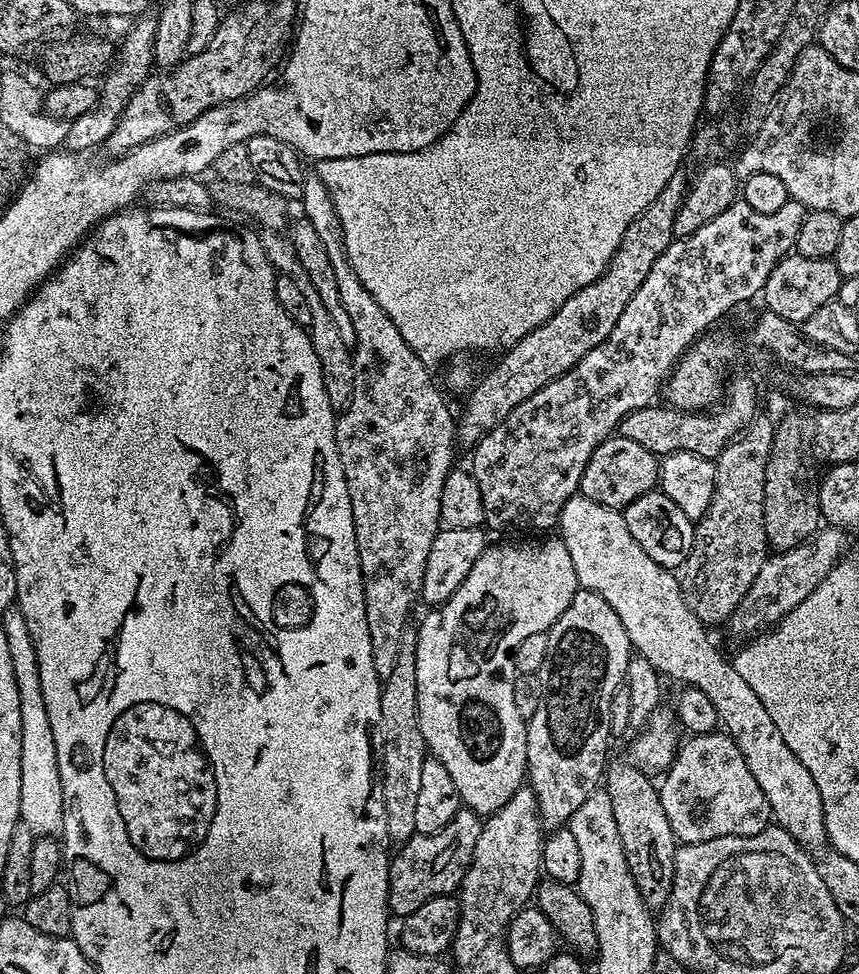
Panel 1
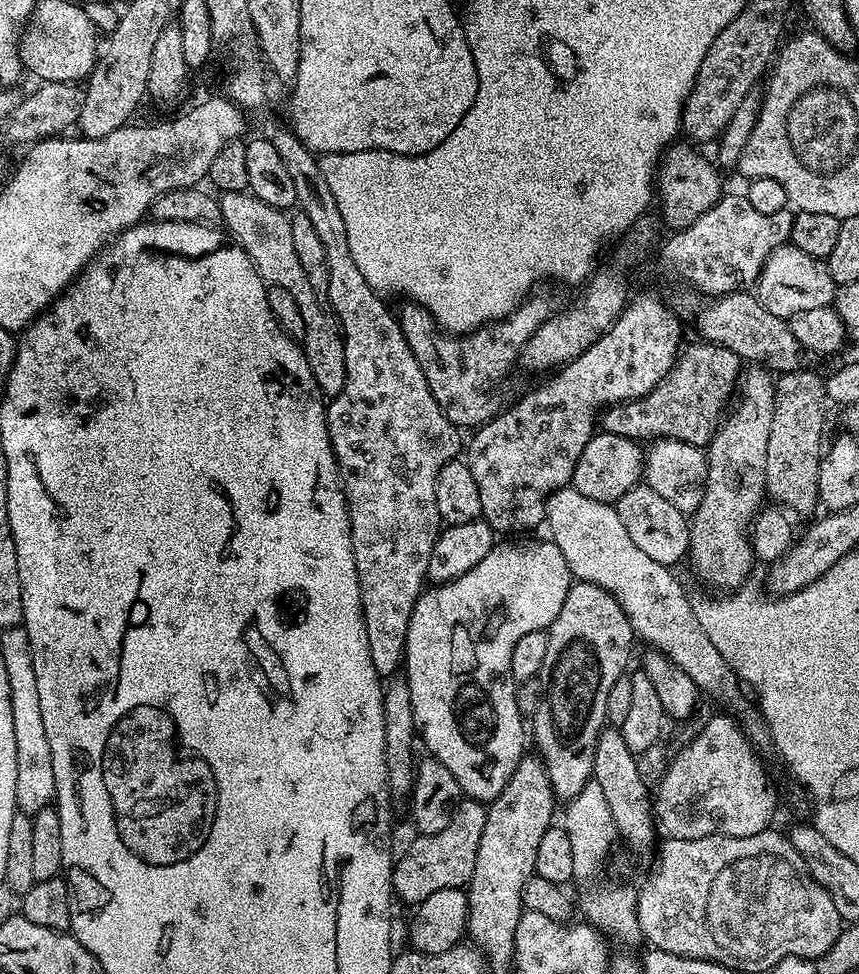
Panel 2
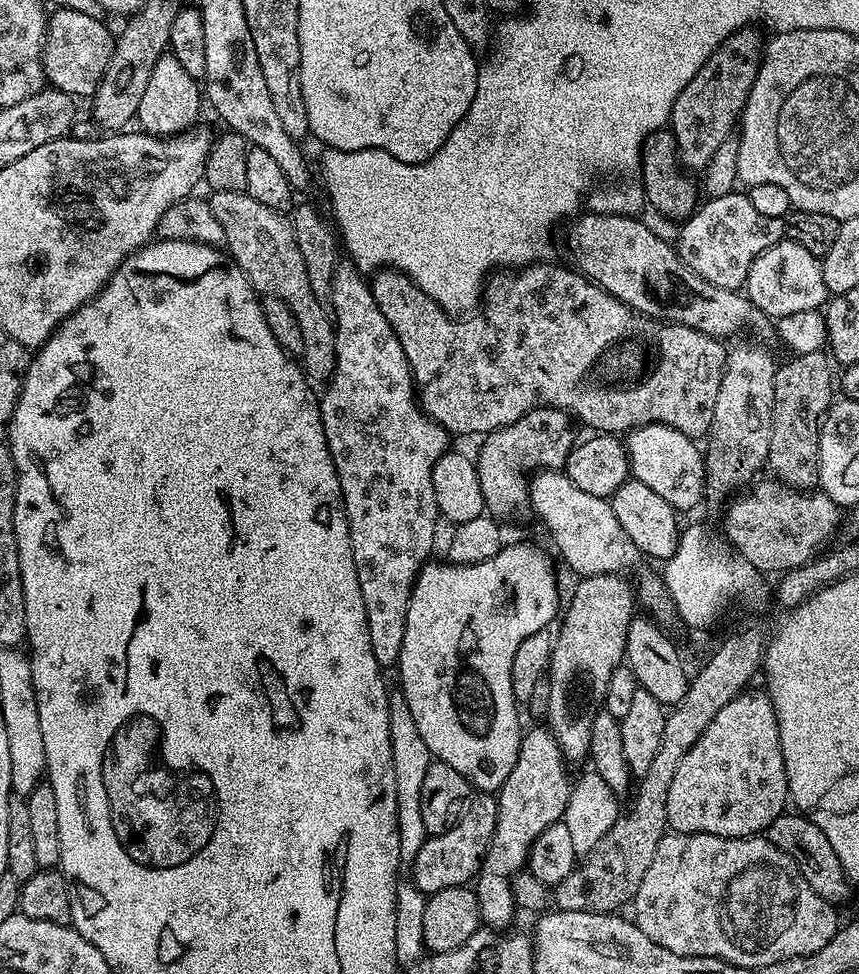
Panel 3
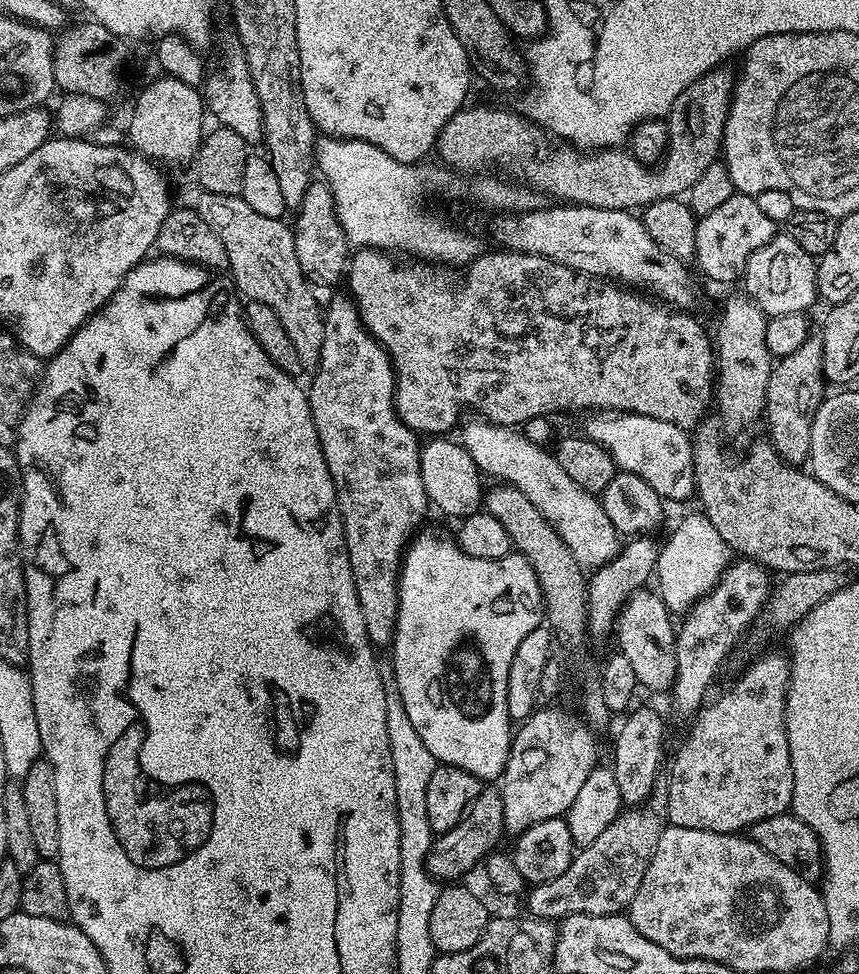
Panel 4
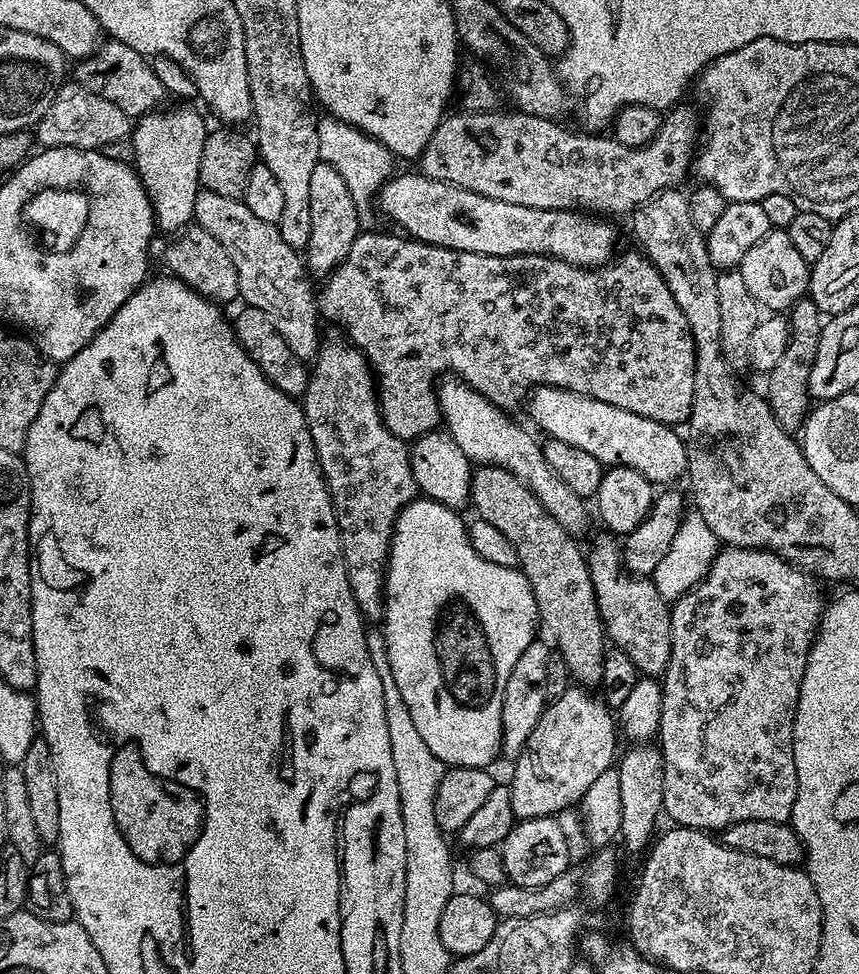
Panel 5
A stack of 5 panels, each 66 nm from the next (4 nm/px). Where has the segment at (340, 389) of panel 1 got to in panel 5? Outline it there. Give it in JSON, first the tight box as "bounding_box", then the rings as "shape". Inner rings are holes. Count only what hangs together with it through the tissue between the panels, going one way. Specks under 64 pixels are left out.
{"bounding_box":[194,190,322,361],"shape":[[[207,190],[196,195],[194,220],[199,227],[214,234],[222,246],[226,246],[226,254],[230,254],[230,262],[234,262],[234,270],[238,270],[243,303],[262,310],[262,314],[270,317],[270,322],[274,322],[278,334],[282,334],[286,346],[294,350],[298,359],[315,361],[322,343],[322,316],[318,311],[317,297],[312,297],[313,281],[301,253],[286,246],[286,238],[282,238],[279,227],[250,214],[243,199],[226,198]]]}

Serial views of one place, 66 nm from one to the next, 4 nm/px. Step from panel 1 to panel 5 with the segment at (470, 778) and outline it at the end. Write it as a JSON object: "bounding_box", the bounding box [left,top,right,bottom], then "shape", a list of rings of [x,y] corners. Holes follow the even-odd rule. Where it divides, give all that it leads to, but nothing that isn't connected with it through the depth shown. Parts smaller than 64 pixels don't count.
{"bounding_box":[382,498,538,768],"shape":[[[413,498],[398,514],[396,525],[392,531],[392,548],[388,552],[388,570],[384,577],[384,618],[382,631],[386,642],[386,654],[390,658],[390,670],[394,670],[394,682],[402,693],[402,702],[406,702],[406,710],[410,710],[410,719],[414,722],[419,736],[430,746],[434,758],[438,758],[445,766],[467,766],[482,768],[491,765],[495,756],[501,755],[500,735],[502,734],[502,694],[506,690],[506,678],[510,678],[510,670],[514,670],[514,662],[522,655],[522,650],[530,646],[530,642],[538,636],[538,617],[534,594],[530,590],[530,582],[524,577],[519,567],[503,568],[494,562],[486,562],[486,558],[478,558],[474,554],[474,546],[470,546],[466,520],[454,508],[447,508],[427,498]]]}

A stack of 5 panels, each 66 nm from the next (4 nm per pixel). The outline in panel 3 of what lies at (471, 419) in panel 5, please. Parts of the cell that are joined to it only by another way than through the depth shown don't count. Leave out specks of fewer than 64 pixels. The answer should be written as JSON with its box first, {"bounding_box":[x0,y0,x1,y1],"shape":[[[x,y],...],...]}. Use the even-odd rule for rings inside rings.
{"bounding_box":[528,471,642,577],"shape":[[[537,471],[528,486],[528,499],[531,511],[540,515],[561,558],[577,572],[577,577],[624,574],[627,568],[634,567],[642,560],[641,552],[634,546],[634,542],[630,542],[630,534],[626,534],[618,518],[614,518],[611,503],[594,498],[594,494],[586,494],[586,490],[578,490],[578,486],[574,486],[574,482],[570,482],[563,471]]]}

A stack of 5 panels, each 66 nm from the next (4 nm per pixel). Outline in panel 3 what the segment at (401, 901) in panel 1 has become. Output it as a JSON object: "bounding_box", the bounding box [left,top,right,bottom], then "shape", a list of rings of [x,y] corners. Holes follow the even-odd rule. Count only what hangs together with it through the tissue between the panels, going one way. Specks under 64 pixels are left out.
{"bounding_box":[410,794,497,894],"shape":[[[492,794],[473,795],[453,828],[446,830],[446,834],[429,836],[424,841],[422,850],[418,850],[418,854],[410,866],[411,883],[416,885],[418,891],[425,894],[465,887],[480,871],[497,822],[497,797]]]}

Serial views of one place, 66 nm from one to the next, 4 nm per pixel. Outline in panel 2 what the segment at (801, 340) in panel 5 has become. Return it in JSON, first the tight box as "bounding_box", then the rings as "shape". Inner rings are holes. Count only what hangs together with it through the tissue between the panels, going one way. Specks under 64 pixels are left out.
{"bounding_box":[766,370,824,517],"shape":[[[816,370],[803,372],[785,372],[777,375],[774,380],[774,422],[770,422],[770,443],[766,445],[766,492],[772,496],[779,507],[795,514],[797,517],[811,517],[812,511],[820,504],[820,462],[822,459],[822,444],[820,435],[824,432],[824,380]]]}

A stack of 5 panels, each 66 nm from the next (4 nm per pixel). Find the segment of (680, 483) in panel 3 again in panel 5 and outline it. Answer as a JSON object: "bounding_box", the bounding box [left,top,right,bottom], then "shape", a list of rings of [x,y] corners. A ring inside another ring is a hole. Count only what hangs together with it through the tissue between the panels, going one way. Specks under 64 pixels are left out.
{"bounding_box":[527,386,688,486],"shape":[[[537,386],[532,389],[527,401],[528,416],[541,428],[545,437],[558,442],[570,442],[570,446],[578,446],[578,450],[586,450],[586,454],[594,454],[598,462],[605,466],[619,466],[638,470],[653,486],[672,486],[676,479],[683,477],[688,470],[688,446],[683,435],[680,436],[675,427],[654,422],[650,418],[642,418],[630,410],[622,410],[618,406],[610,406],[606,402],[598,402],[589,396],[571,392],[565,388],[546,388]]]}

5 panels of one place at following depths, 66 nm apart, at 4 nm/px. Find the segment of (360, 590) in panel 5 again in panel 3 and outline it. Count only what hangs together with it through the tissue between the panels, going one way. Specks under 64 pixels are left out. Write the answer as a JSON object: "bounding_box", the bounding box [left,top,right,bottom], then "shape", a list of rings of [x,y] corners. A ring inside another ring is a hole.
{"bounding_box":[319,258,450,669],"shape":[[[344,258],[337,263],[334,274],[330,281],[332,288],[332,304],[330,303],[330,315],[336,329],[336,365],[332,371],[331,380],[327,381],[328,388],[319,397],[320,421],[326,434],[328,449],[334,462],[334,470],[338,474],[338,482],[344,499],[344,509],[348,519],[348,533],[350,534],[350,550],[354,554],[354,570],[358,574],[358,590],[362,590],[362,606],[366,606],[366,626],[370,630],[370,646],[374,650],[374,658],[378,658],[381,669],[399,665],[402,654],[402,638],[406,638],[406,610],[410,606],[410,594],[416,585],[416,575],[425,564],[429,563],[432,547],[436,544],[436,520],[440,516],[438,506],[434,502],[434,462],[444,452],[449,451],[450,434],[438,422],[434,422],[420,409],[416,398],[416,385],[412,382],[412,371],[406,362],[406,354],[402,351],[402,344],[394,334],[394,330],[386,318],[382,318],[382,310],[378,310],[378,304],[374,302],[374,296],[369,281],[364,280],[365,273],[352,263],[351,259]]]}

